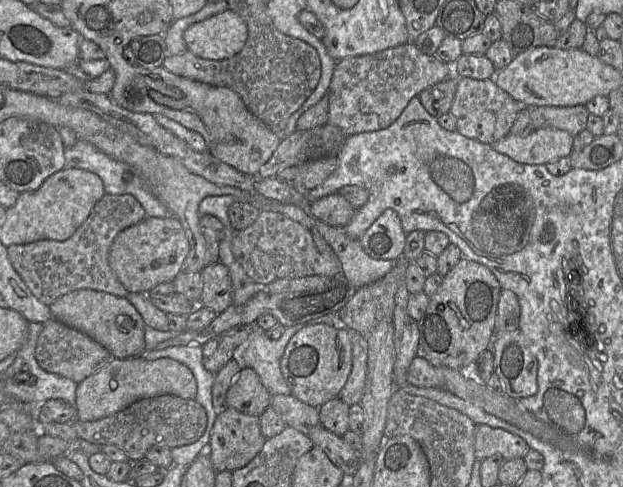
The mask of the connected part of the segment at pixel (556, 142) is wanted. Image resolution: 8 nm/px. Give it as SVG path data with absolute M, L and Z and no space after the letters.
M546 127L533 130L525 137L507 134L490 145L515 162L537 165L570 156L573 152L573 141L574 136L568 132Z

